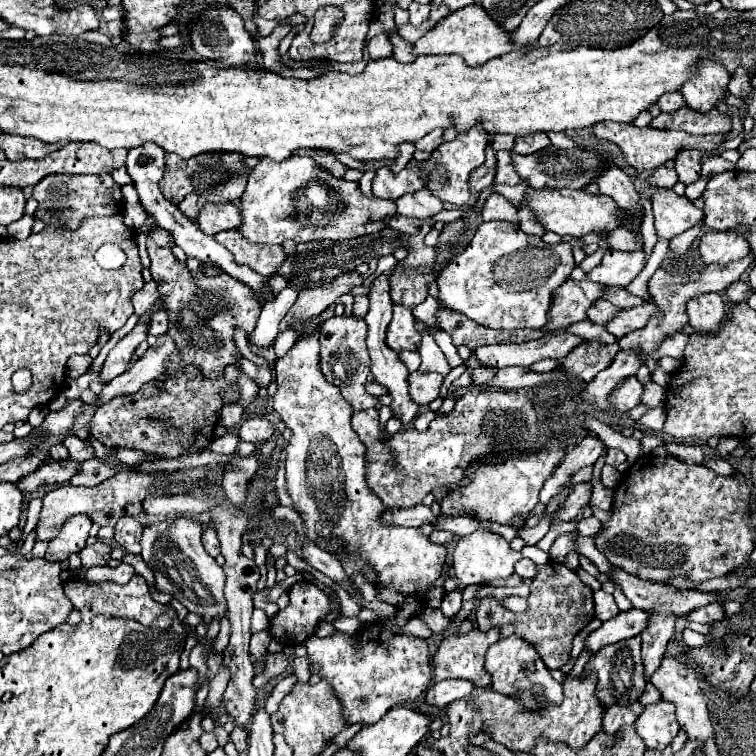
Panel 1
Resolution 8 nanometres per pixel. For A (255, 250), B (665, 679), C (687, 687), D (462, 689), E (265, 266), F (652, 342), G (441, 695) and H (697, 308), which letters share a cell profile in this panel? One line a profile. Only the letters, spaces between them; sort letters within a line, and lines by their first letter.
A E
B C
D G
F
H

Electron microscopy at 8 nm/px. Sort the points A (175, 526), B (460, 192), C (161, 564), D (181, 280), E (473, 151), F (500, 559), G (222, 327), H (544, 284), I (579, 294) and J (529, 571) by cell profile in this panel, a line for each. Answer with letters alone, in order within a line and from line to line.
A C
B E
D G
F
H
I
J

